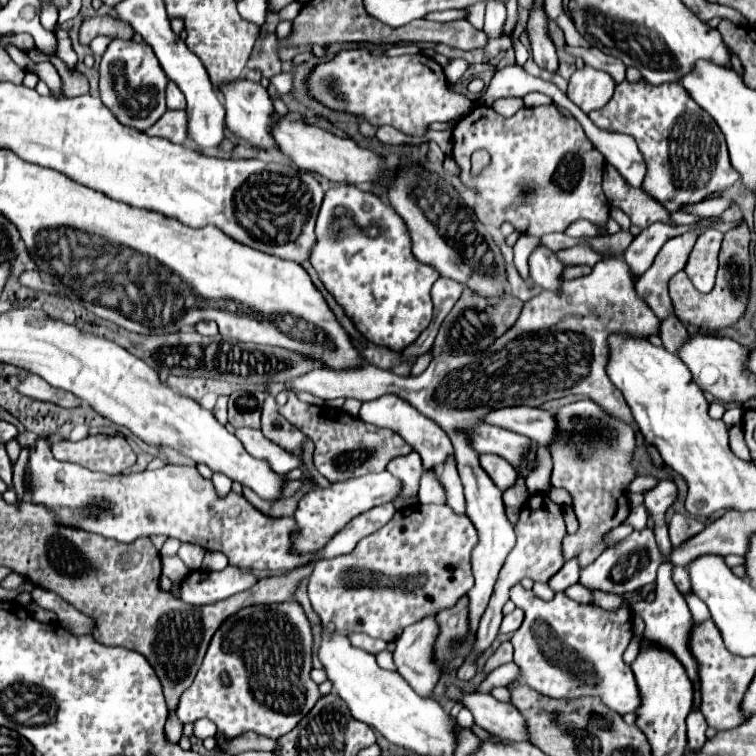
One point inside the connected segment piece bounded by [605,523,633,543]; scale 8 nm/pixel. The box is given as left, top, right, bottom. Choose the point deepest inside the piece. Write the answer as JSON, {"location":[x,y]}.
{"location":[622,531]}

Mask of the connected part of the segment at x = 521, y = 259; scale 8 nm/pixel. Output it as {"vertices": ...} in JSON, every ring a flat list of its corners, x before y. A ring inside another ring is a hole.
{"vertices":[[519,235,517,243,513,245,513,249,515,249,515,267,517,267,517,271,519,271,519,275,521,275,523,279,529,277,527,259,529,259,531,251,533,251,537,245,539,245,539,239,535,239,535,237,531,237,531,235]]}

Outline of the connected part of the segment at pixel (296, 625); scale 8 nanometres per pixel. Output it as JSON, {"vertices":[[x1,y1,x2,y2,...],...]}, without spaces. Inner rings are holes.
{"vertices":[[285,601,241,609,213,635,193,685,181,695,177,717,181,723,207,717,217,725,217,737,229,741,247,731,279,739,319,699,317,685,309,679,311,657,311,627,299,603]]}

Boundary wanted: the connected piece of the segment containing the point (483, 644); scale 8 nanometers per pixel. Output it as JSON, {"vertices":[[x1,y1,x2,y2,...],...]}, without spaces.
{"vertices":[[533,495,521,509,521,517,515,525,515,535,517,535,517,543,513,547,513,551,509,553,501,573,499,573,499,579,497,579,497,585,495,585,495,591,493,591,493,597,489,601,489,607,485,609,483,617,481,617,481,623,479,623,479,629,477,629,477,639,475,639,475,651,471,651,471,655,467,655,465,663,459,667,457,671,457,677,461,681,469,681,475,677,477,673,477,665,475,665,475,659,479,653,483,653,497,637,497,631,499,631,499,625,501,625,501,609,503,605,507,603,507,597,509,597,509,589,519,583,523,577,529,577,533,581,549,581,561,567,563,567,563,555,561,555,561,541,565,537,565,523,563,523,563,515,561,515,561,507,551,503,547,495]]}

